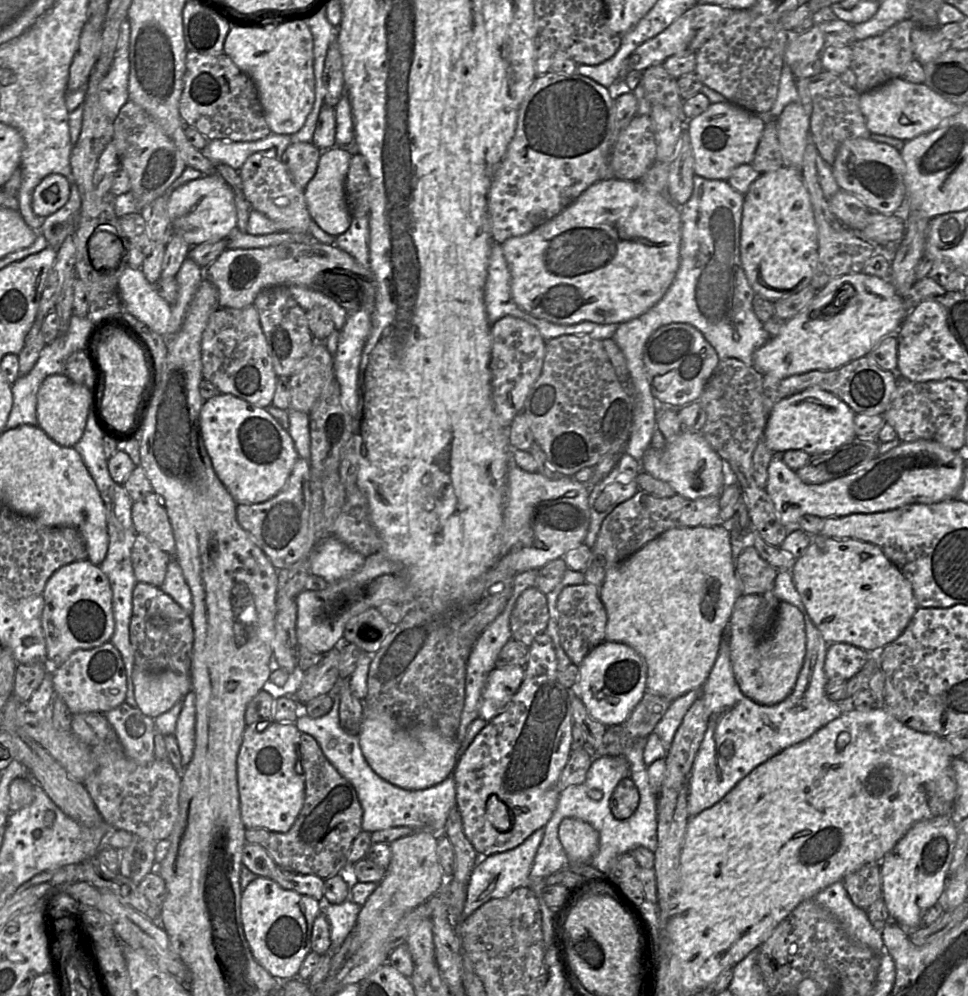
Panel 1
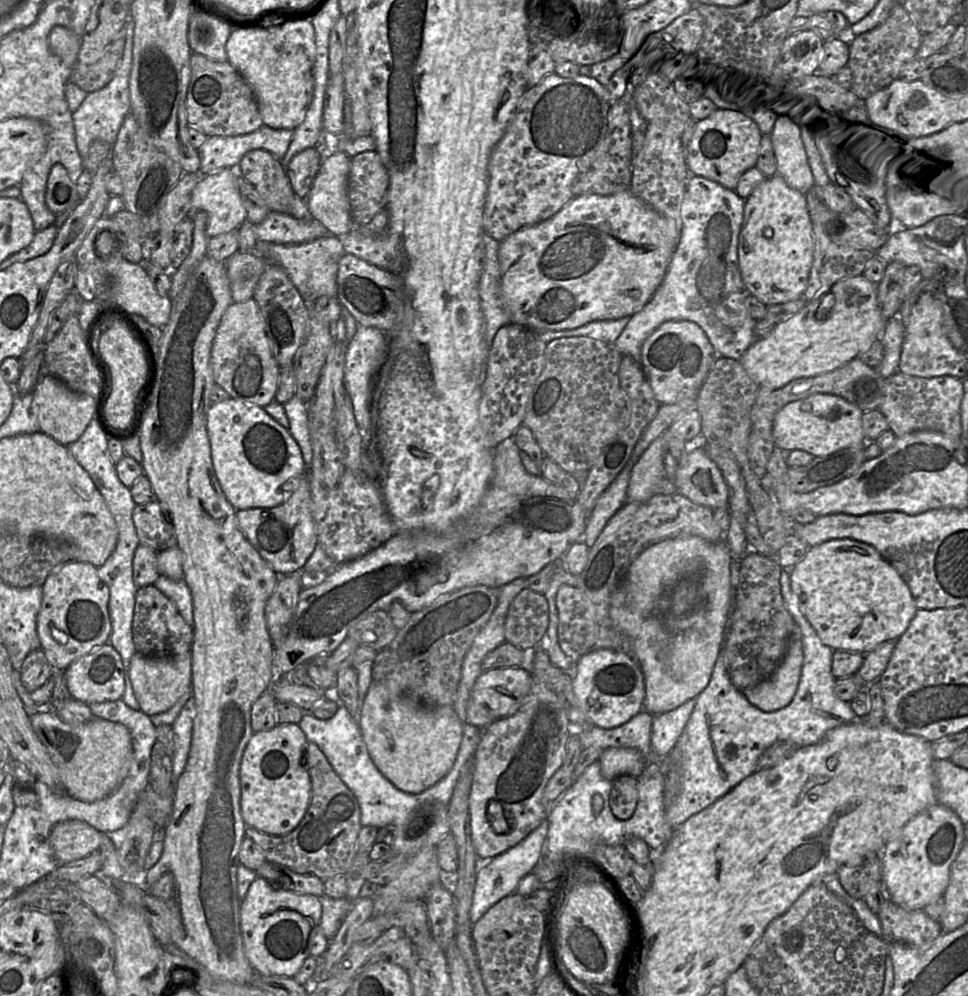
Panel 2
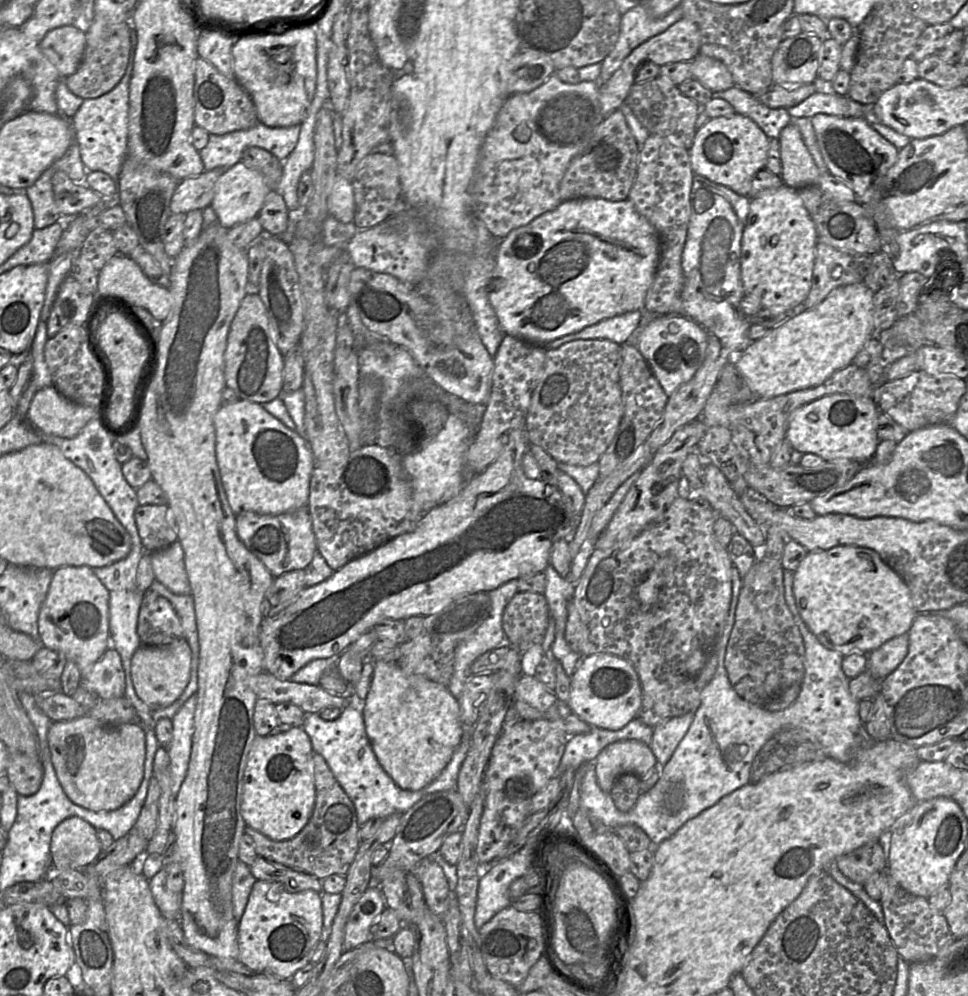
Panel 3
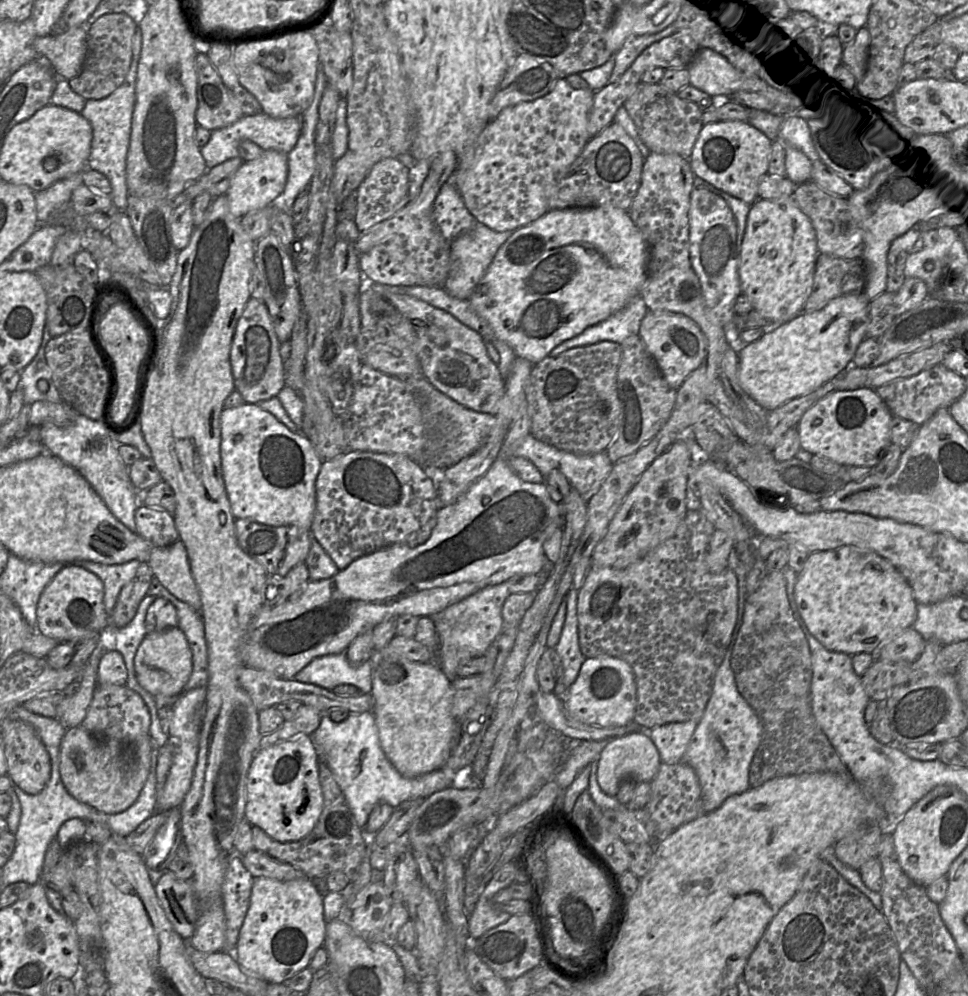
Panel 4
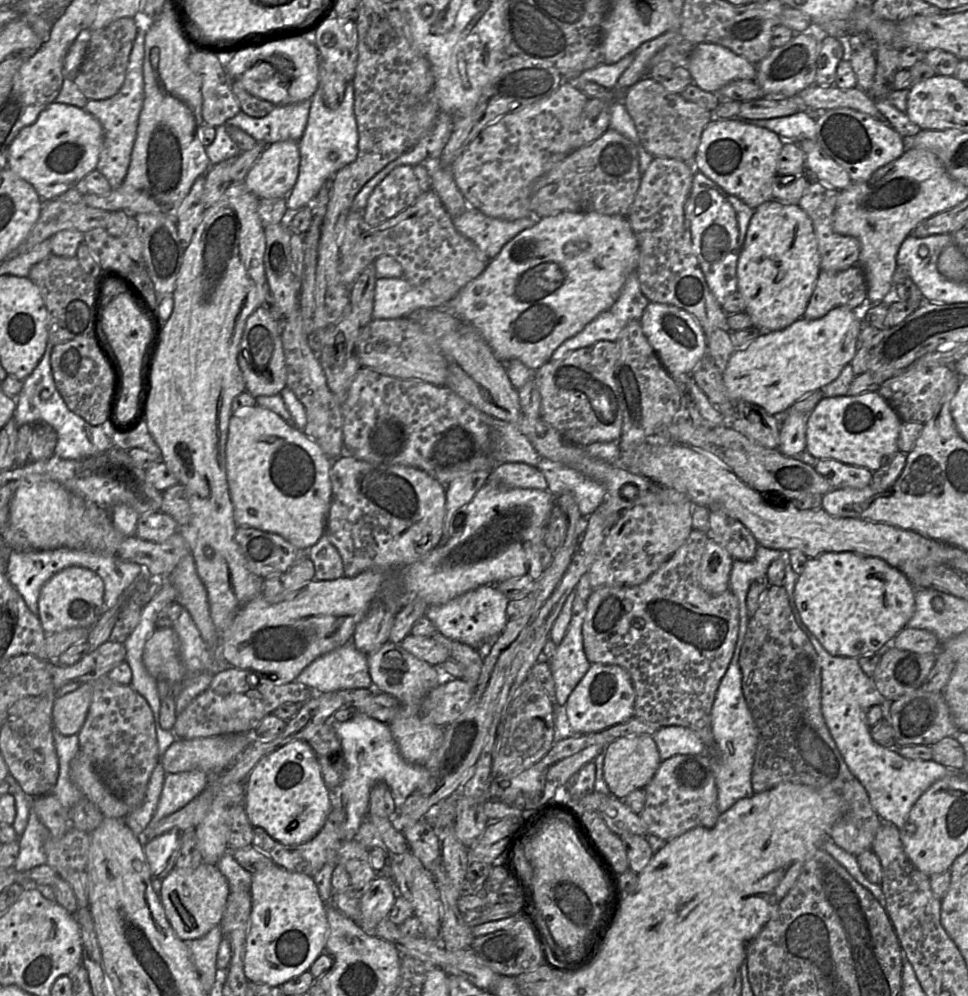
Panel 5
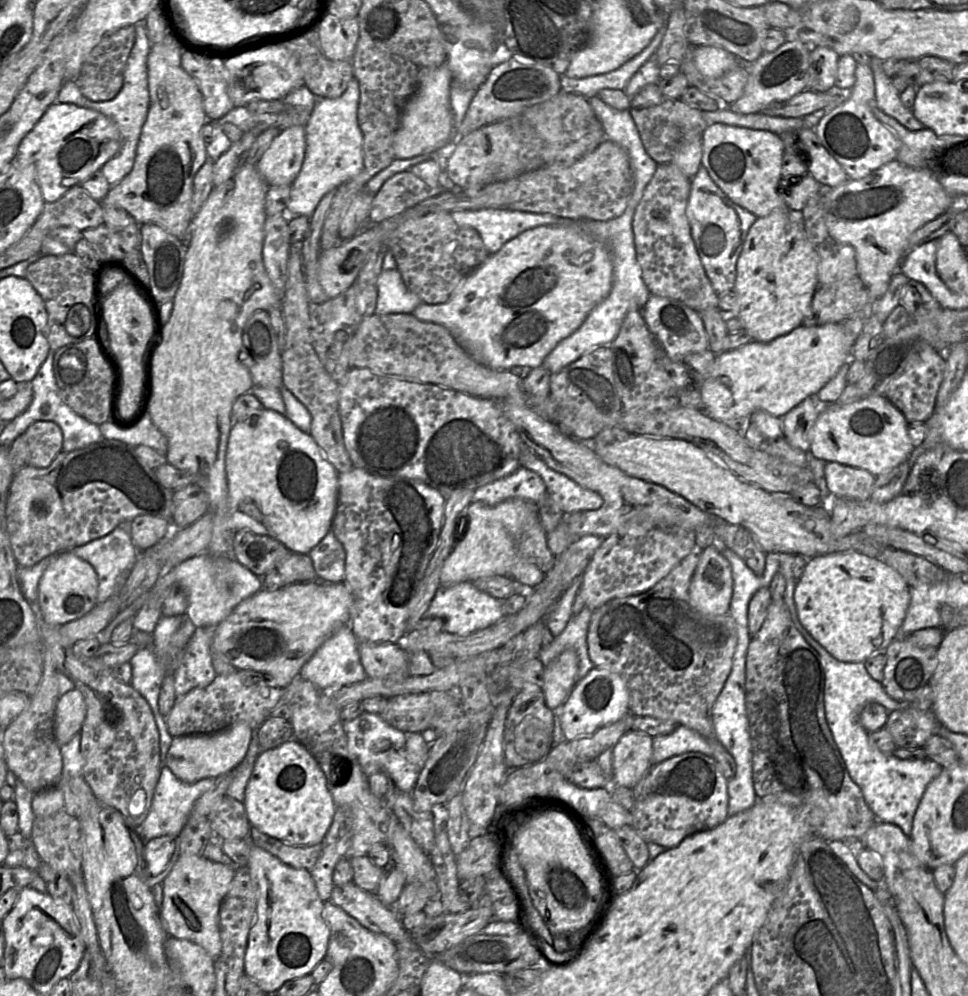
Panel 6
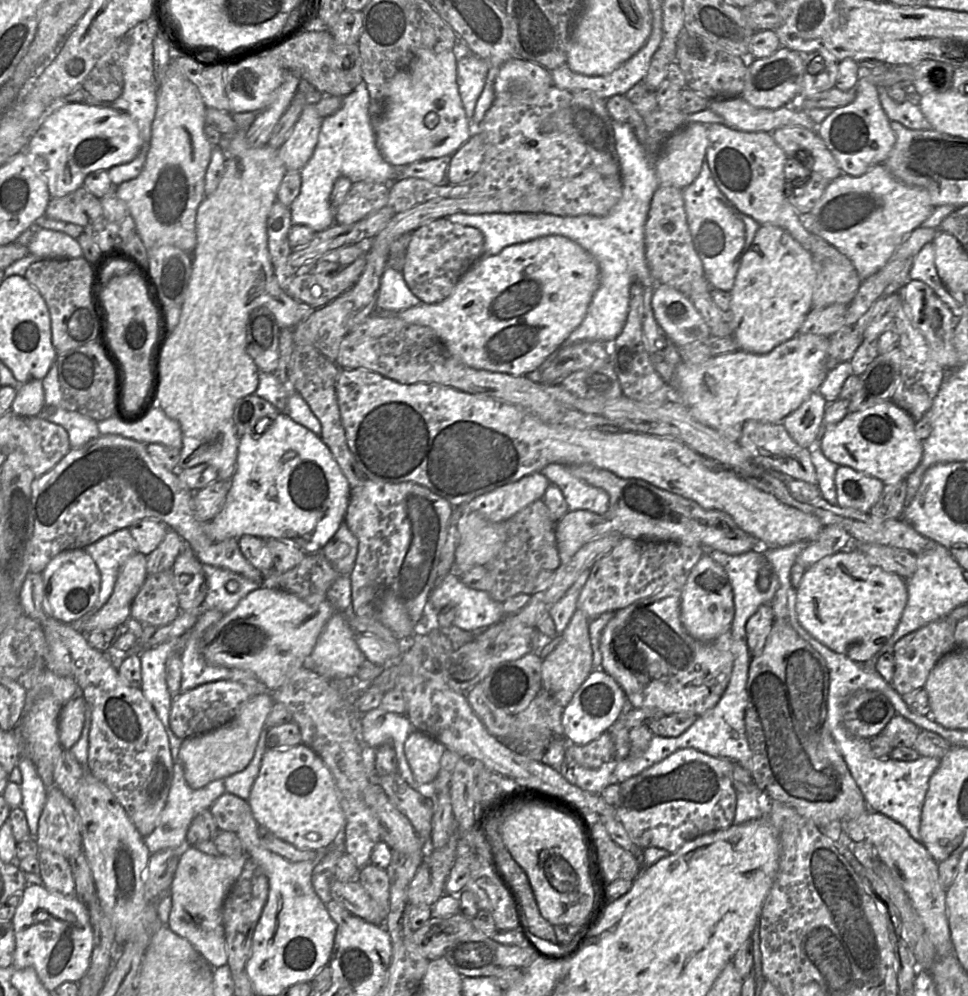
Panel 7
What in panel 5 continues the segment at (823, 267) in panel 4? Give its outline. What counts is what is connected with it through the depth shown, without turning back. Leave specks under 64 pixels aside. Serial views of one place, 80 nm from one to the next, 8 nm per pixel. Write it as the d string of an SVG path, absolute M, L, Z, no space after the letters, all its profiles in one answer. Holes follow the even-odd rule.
M859 265L835 273L821 270L803 318L817 320L836 307L860 310L866 302L867 283Z

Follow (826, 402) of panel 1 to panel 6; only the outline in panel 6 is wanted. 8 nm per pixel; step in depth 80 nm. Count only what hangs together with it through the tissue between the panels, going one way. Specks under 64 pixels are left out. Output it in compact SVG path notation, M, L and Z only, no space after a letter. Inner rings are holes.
M870 396L847 405L830 404L821 407L821 412L810 432L810 453L825 462L837 462L846 466L864 469L874 476L891 471L909 460L914 446L908 435L904 415L884 396Z

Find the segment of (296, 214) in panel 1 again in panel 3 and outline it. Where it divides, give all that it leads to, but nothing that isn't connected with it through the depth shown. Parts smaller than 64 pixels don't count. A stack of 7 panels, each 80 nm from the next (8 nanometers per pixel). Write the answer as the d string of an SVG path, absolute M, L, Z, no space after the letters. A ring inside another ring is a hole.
M249 147L242 154L243 164L258 171L271 191L277 191L283 174L283 162L259 147Z

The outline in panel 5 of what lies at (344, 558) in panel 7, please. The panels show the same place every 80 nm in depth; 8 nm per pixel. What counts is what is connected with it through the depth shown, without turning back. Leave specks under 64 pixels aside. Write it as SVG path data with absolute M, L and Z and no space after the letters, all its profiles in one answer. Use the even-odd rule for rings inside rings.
M326 535L307 551L317 580L335 580L344 576L343 561L336 547Z

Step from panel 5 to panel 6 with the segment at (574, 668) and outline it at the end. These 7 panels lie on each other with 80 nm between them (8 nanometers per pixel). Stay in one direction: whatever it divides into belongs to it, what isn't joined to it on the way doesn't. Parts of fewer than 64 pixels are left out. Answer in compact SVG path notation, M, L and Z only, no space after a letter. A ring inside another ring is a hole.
M585 606L578 614L571 616L565 629L554 637L549 646L541 648L538 658L544 667L567 649L575 650L578 655L577 681L584 678L595 667L589 658L587 647L587 631L591 615L592 611Z

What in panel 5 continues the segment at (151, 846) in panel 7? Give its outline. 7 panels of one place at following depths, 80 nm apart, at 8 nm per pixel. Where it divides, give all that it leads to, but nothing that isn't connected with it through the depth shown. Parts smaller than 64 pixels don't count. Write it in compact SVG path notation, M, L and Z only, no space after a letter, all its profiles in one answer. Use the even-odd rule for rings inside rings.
M201 770L169 774L166 773L157 808L151 822L185 807L197 797L209 784L209 775Z

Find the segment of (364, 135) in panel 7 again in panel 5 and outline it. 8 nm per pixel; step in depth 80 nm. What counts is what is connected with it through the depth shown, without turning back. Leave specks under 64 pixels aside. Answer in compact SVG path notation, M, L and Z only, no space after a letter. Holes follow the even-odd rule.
M353 82L347 83L343 100L336 109L326 107L322 89L317 88L311 99L307 124L298 144L300 152L299 174L295 185L286 196L286 206L290 211L297 211L310 205L321 187L326 182L331 181L340 169L357 158L358 131L354 115Z

